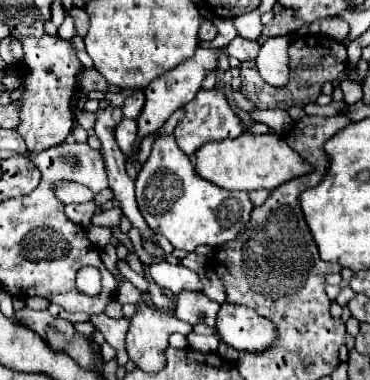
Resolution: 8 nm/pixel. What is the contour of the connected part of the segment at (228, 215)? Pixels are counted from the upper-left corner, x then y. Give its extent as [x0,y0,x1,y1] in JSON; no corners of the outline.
[135,134,253,252]

